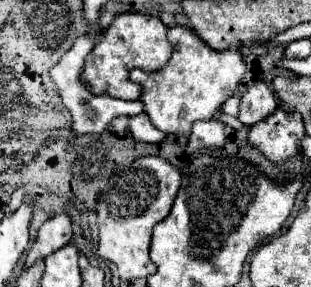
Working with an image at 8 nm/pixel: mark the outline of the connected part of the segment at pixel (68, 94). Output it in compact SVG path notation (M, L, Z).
M88 32L88 34L82 34L80 38L76 38L76 42L72 44L70 50L64 52L64 56L60 58L60 62L50 70L50 78L54 80L56 84L56 90L62 98L62 104L68 108L68 112L72 114L72 130L78 132L78 134L86 134L86 132L104 132L106 126L116 118L116 116L136 116L144 110L142 102L140 100L132 100L132 102L126 102L126 100L118 100L118 98L110 98L110 96L98 96L98 94L92 94L84 88L84 84L80 84L80 70L84 66L84 58L88 56L88 52L96 46L98 42L98 36L100 32Z

